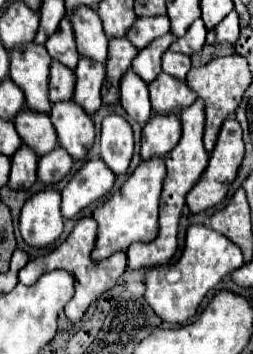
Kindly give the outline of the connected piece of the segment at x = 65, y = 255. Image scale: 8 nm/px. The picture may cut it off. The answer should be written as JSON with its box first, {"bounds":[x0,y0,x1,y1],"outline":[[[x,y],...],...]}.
{"bounds":[19,217,127,321],"outline":[[[81,217],[75,225],[75,229],[69,233],[69,237],[55,247],[51,253],[41,255],[31,259],[21,271],[19,271],[19,281],[23,285],[31,285],[35,283],[45,271],[53,271],[53,269],[65,269],[67,273],[71,273],[75,277],[75,295],[73,299],[65,305],[65,315],[69,321],[79,321],[83,317],[83,313],[87,311],[87,307],[99,299],[107,289],[111,289],[117,279],[123,275],[125,267],[127,267],[127,255],[123,251],[113,253],[109,259],[103,261],[93,261],[91,259],[91,249],[95,245],[95,237],[97,237],[97,223],[93,217]]]}

